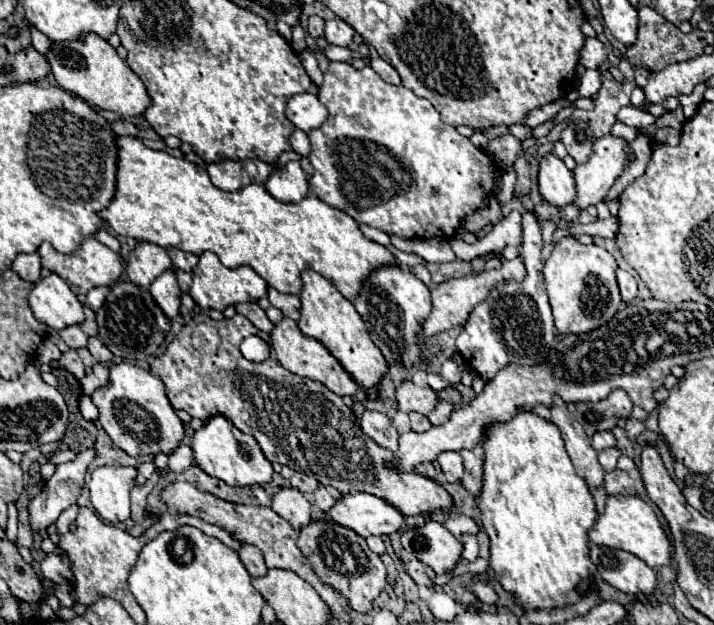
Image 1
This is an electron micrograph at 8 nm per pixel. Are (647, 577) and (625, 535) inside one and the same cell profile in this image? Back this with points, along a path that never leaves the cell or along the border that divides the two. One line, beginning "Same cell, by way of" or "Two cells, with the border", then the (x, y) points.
Two cells, with the border (590, 543), (626, 550), (638, 556), (645, 564), (659, 572)

